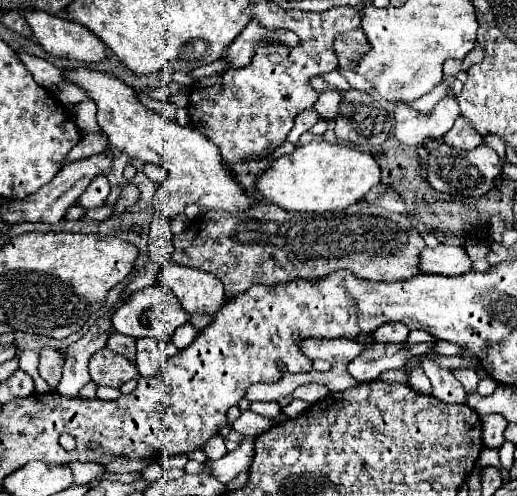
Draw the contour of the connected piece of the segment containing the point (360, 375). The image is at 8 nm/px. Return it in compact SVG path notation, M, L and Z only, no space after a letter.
M419 343L408 348L401 348L392 356L382 353L376 355L375 344L367 348L347 366L347 371L360 384L377 379L384 371L400 369L410 356L416 354L429 354L435 347L433 343Z

